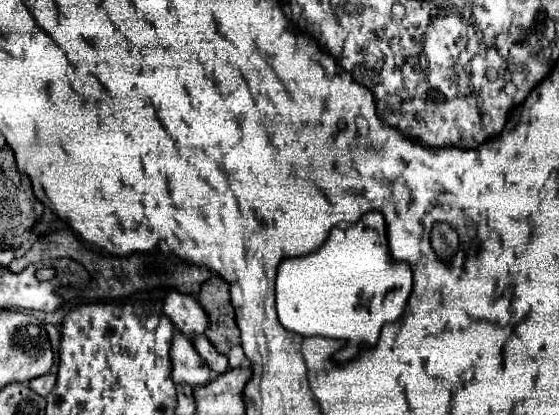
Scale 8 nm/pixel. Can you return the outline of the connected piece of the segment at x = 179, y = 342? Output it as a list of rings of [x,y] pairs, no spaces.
[[[180,331],[174,333],[172,341],[172,351],[170,351],[170,361],[172,361],[172,379],[174,383],[186,383],[186,385],[204,385],[212,379],[210,367],[202,363],[202,357],[194,351],[194,345],[186,335]]]

